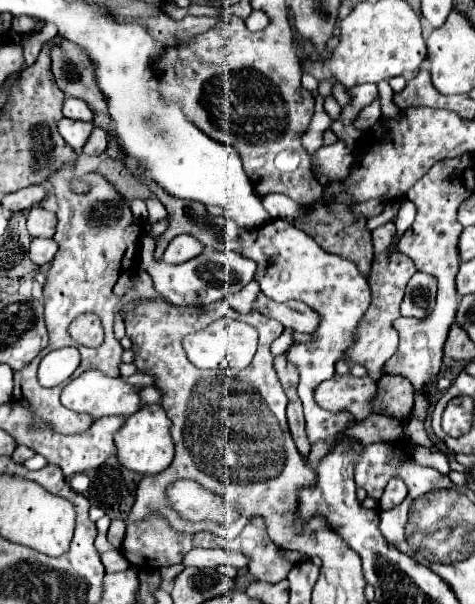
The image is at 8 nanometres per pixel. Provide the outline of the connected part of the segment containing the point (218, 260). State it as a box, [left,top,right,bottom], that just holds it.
[139,236,257,306]

